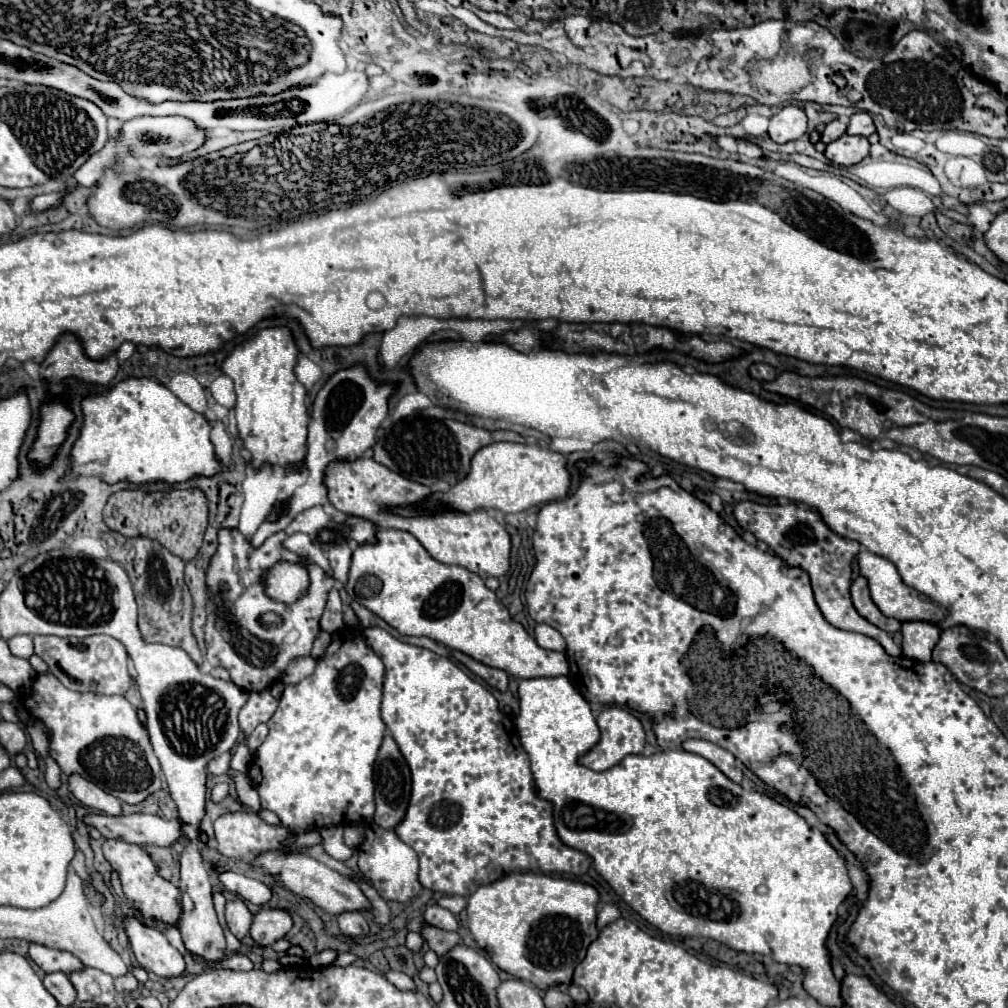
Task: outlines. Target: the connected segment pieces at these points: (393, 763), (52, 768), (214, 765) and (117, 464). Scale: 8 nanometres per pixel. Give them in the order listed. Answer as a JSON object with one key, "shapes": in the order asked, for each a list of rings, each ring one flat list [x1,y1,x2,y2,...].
{"shapes":[[[387,734,383,738,379,756,375,760,375,822,381,828,387,830,395,830,395,826,399,826,399,822,403,822,405,814,407,814,407,802,411,798,411,770,397,746,397,742]],[[47,756,45,758,45,780,49,782,49,786,51,788,59,788,59,778,61,778,61,768,59,768,59,764,51,758,51,756]],[[225,752,225,754,217,756,217,758,213,758,213,760,209,762,207,770,209,770,211,774,225,774,225,772,229,770,229,762,231,762,231,752]],[[129,378,115,384,109,392,101,396,91,396,83,400,83,414,85,422,81,428,81,436,73,446,73,468,67,478,77,478,79,474,85,476,99,476,109,484,119,480,129,480,133,484,145,482,185,482,193,476,213,476,221,464,215,458,213,444,209,440,209,422,193,412,187,404,183,404,167,386,149,380,149,378]]]}

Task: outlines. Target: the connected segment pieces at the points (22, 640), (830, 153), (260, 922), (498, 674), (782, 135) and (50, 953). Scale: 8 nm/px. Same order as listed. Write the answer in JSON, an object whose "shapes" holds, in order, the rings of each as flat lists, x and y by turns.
{"shapes":[[[13,636,7,640,9,648,19,658,31,658,33,656,33,640,31,636]],[[843,134,839,140,827,144,825,156,837,166,853,166,869,156,869,142,863,136]],[[263,908,255,918,251,926,251,936,257,944,269,946,279,938,285,938,285,934,293,928,293,918,287,910,281,908]],[[457,650,451,652,451,656,453,656,457,662,465,664,473,674,477,674,479,678,483,678,489,686,497,688,499,692,505,692,505,690,507,690,507,686,509,686,509,676,507,676,503,670,497,670,497,668,485,666,485,664,481,664,481,662,469,658,469,656,465,656,463,652,457,652]],[[785,106,769,122,769,138,777,144,785,144,801,138,807,132,807,116,803,108]],[[29,944,29,956,31,960,45,972,75,972,81,970,83,964,77,956,73,956,67,950,55,950,43,944]]]}

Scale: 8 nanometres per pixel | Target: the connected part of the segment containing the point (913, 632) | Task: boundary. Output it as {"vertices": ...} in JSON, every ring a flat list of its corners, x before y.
{"vertices":[[905,622,901,632,903,632,903,654,919,662,929,662,933,646,937,644,941,634,937,624]]}

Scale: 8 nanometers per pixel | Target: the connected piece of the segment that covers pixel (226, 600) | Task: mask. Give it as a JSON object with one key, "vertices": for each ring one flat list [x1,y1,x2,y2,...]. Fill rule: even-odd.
{"vertices":[[321,506,307,508,299,512,285,530,269,536,257,550,251,548,251,544,239,534,239,530,219,530,219,548,211,558,211,566,207,570,207,584,211,588,211,598,215,598,215,608,209,610,205,624,205,644,207,644,205,658,211,666,227,668,231,680,239,688,247,692,265,690,283,676,291,660,311,654,313,642,321,630,319,620,325,610,327,594,333,588,335,580,327,576,325,570,319,568,315,562,303,560,297,554,287,552,281,546,281,542,295,532,315,536,321,528,327,528,329,524,331,518,323,512],[279,560,289,562,303,560,311,576,309,592,293,604,269,600,263,592,261,574],[287,636,293,636,293,642,287,640]]}

